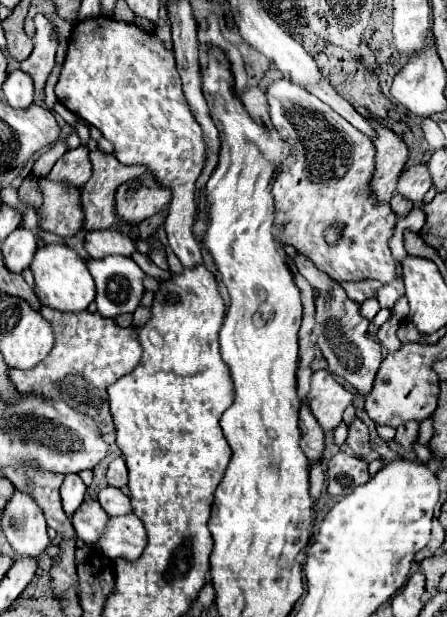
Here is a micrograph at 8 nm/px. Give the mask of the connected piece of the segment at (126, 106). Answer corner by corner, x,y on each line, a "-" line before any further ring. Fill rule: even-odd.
108,16
76,22
68,40
66,62
56,84
56,96
70,112
96,126
104,134
104,138
114,144
114,154
122,164
148,166
156,180
172,190
172,202
168,218
164,222
164,228
168,232
168,244
184,268
204,264
202,246
192,236
192,220
196,214
196,180
204,168
206,148
202,140
202,128
200,124
196,124
182,96
182,82
176,70
172,50
168,50
156,34
150,34
134,24
124,24

